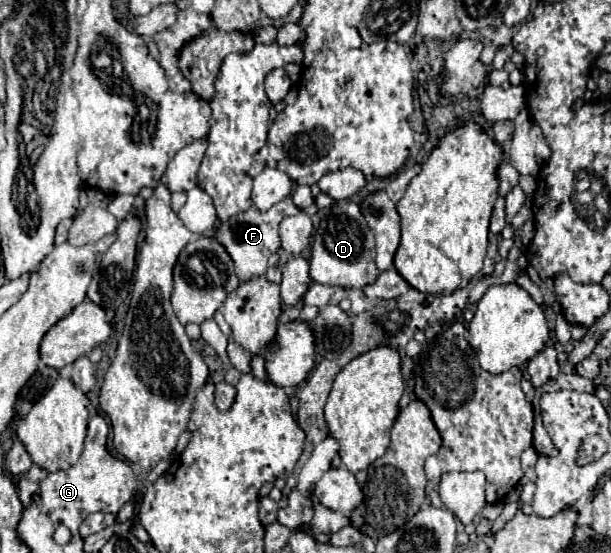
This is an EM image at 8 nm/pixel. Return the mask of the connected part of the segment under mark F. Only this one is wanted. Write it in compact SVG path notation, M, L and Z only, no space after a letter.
M283 199L281 203L273 205L269 211L257 211L257 209L247 209L241 215L229 217L225 221L219 221L219 225L215 227L215 233L211 237L217 239L217 243L221 243L225 247L225 251L229 253L233 265L235 265L235 275L239 281L247 281L259 275L265 275L267 271L267 259L271 253L279 251L279 235L277 235L277 225L283 217L287 215L295 215L297 209L291 203L291 199Z

